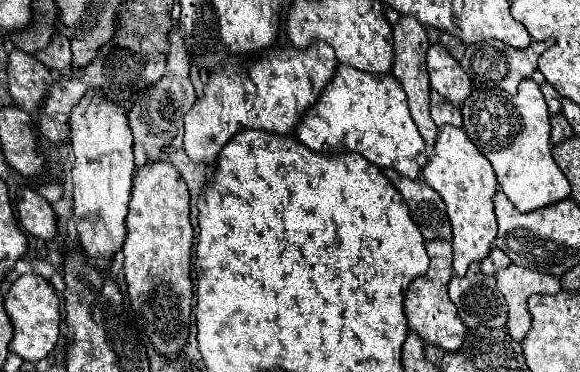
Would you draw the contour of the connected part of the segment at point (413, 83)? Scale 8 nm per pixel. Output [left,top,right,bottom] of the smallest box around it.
[391,16,439,156]

